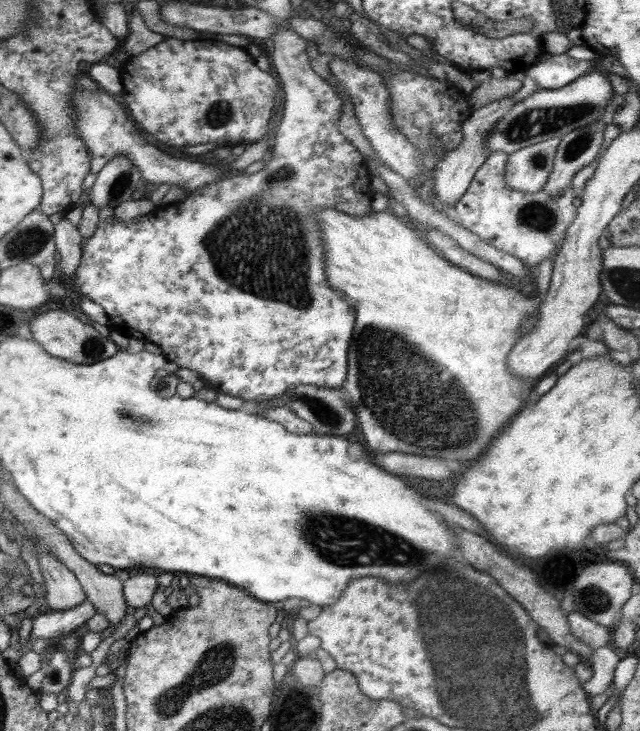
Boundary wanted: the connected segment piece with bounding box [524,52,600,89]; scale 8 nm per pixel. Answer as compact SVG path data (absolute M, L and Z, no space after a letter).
M566 52L551 55L549 61L540 60L524 72L526 76L536 80L539 89L562 88L587 72L599 70L597 68L600 64L599 58L579 62Z

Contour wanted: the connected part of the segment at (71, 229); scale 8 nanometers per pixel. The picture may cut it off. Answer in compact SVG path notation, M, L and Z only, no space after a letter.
M65 216L54 225L55 228L55 247L60 254L60 270L62 274L73 277L81 260L83 242L78 227L66 219Z

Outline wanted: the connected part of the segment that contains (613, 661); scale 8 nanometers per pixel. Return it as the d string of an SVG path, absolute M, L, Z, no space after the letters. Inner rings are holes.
M609 646L593 650L590 658L592 678L582 684L583 690L589 697L598 696L611 685L618 662L620 662L620 657Z

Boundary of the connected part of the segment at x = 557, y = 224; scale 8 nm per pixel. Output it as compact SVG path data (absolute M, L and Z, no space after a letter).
M496 151L488 155L485 164L480 166L473 176L473 181L470 183L468 190L464 192L462 198L453 206L453 216L460 224L464 225L464 228L477 234L488 244L515 256L522 264L526 265L528 270L537 273L537 266L554 255L553 252L556 250L558 242L563 242L562 239L565 238L568 227L576 218L577 207L572 201L576 197L575 190L571 186L564 190L560 196L550 196L545 190L534 193L514 190L504 180L506 163L507 154L505 152Z

